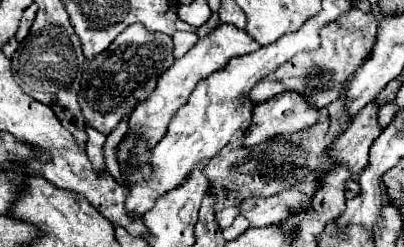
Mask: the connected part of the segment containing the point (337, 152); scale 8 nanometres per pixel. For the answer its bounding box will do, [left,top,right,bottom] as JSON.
[295,101,381,195]

